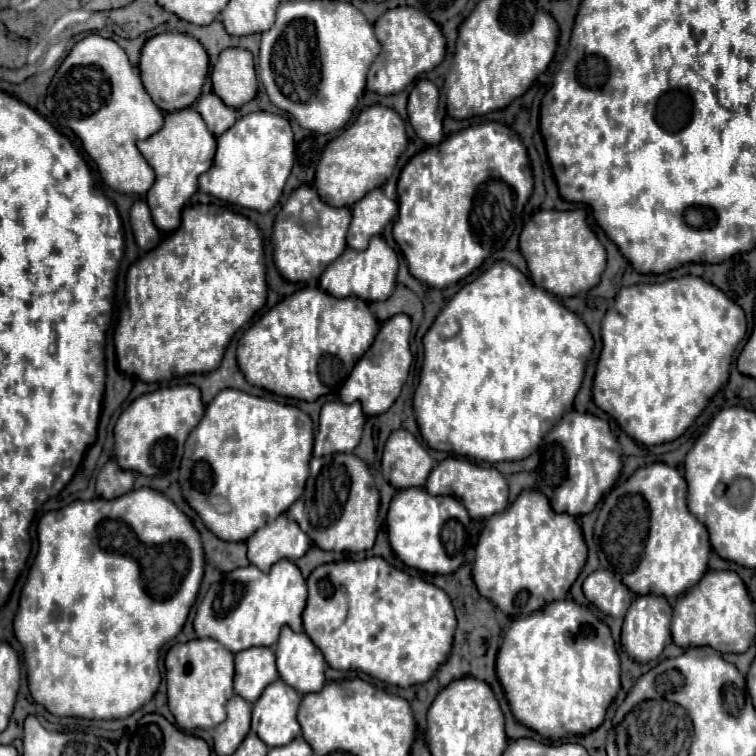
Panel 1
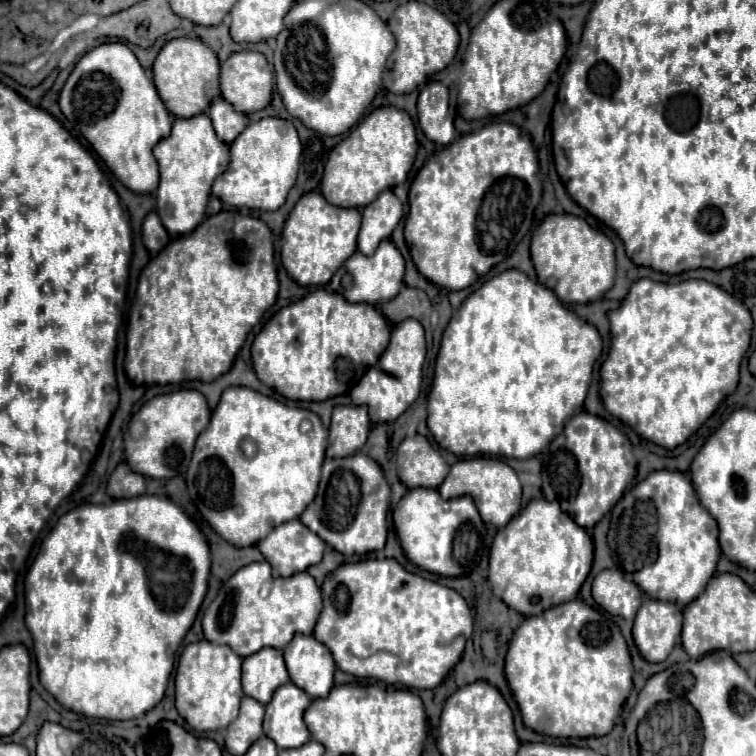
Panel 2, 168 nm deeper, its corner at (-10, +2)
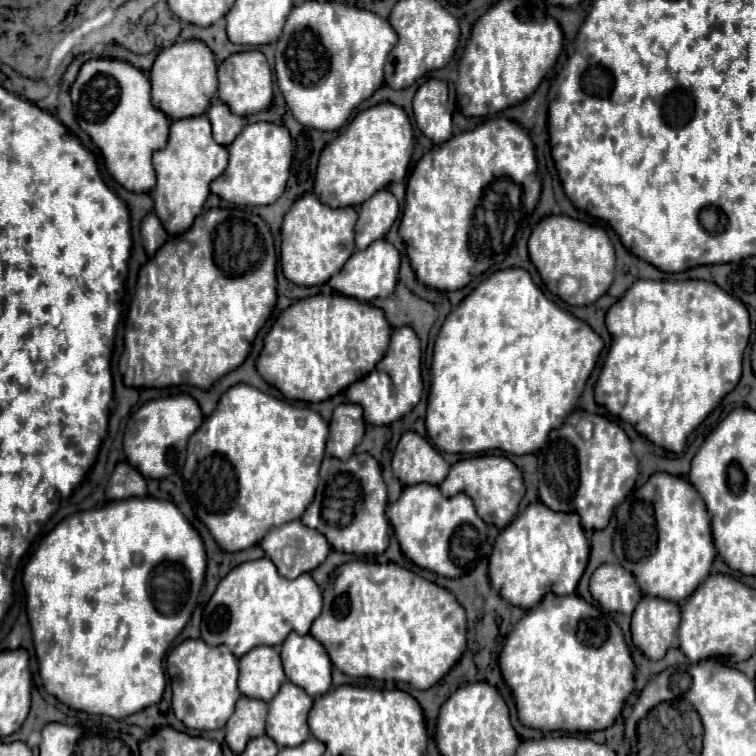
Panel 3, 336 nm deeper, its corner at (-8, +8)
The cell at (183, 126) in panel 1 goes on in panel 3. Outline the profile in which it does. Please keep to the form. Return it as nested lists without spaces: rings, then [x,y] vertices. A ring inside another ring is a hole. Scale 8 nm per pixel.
[[[194,116],[170,124],[168,144],[152,156],[152,164],[158,176],[158,184],[154,188],[154,212],[160,216],[164,230],[170,236],[178,236],[180,232],[186,232],[192,226],[192,220],[202,212],[210,194],[210,182],[228,166],[228,150],[212,140],[212,126],[208,124],[208,118]]]

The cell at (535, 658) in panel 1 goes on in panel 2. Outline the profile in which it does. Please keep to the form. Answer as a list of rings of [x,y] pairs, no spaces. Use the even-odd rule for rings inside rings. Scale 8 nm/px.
[[[580,598],[548,608],[540,616],[528,616],[514,632],[514,640],[506,654],[506,680],[520,706],[524,724],[554,738],[588,738],[608,734],[622,704],[630,696],[632,672],[630,652],[620,628]]]

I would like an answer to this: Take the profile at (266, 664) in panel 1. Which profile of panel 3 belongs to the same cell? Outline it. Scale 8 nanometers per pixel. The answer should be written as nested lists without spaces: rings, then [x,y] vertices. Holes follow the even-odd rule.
[[[256,646],[238,660],[238,688],[244,696],[270,702],[286,680],[280,654],[272,646]]]

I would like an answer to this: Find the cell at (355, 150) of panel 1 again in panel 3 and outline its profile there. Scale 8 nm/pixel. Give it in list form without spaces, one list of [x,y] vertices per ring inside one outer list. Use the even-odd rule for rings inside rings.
[[[390,102],[362,110],[346,130],[324,146],[314,182],[314,194],[330,208],[358,206],[392,182],[402,182],[414,150],[412,124],[406,112]]]

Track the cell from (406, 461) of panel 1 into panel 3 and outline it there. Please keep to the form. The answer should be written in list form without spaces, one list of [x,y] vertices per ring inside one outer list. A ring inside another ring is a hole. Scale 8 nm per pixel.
[[[406,432],[396,446],[392,468],[404,486],[412,486],[420,482],[440,484],[448,476],[450,464],[422,436]]]

